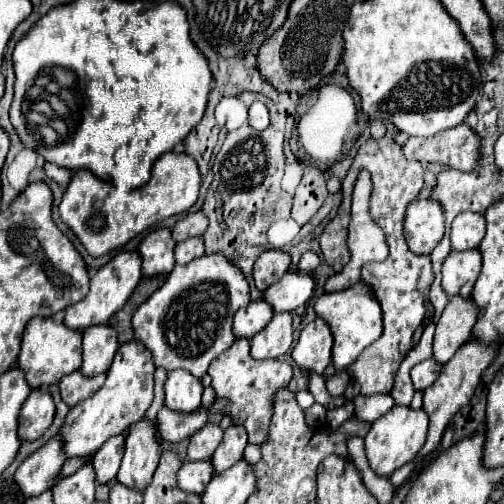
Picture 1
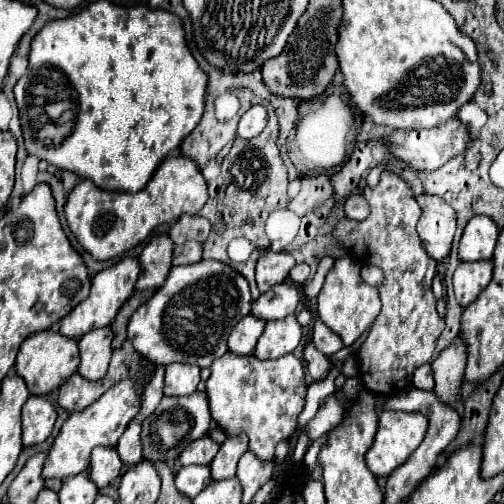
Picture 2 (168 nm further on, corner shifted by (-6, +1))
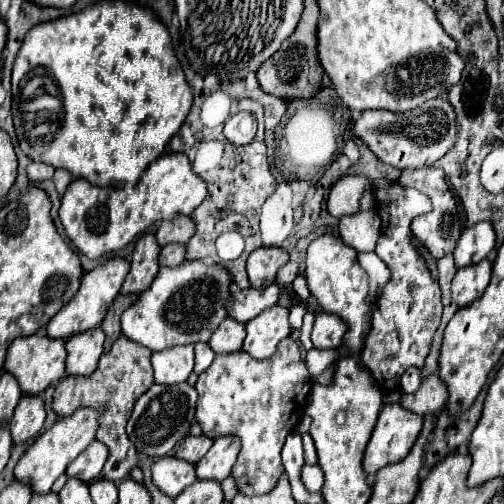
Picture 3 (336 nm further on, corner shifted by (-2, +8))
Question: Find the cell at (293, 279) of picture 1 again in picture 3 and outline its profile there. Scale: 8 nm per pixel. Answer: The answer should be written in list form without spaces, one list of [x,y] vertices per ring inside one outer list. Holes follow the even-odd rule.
[[[272,282],[270,286],[262,288],[248,288],[248,290],[236,290],[232,294],[232,300],[228,302],[228,316],[238,322],[248,322],[256,316],[260,316],[264,310],[278,304],[280,298],[280,286],[278,282]]]

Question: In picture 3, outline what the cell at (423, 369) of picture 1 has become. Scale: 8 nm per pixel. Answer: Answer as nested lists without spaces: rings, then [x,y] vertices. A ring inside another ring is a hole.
[[[408,368],[408,372],[404,372],[402,380],[400,380],[400,390],[404,394],[414,394],[422,384],[422,374],[418,368]]]

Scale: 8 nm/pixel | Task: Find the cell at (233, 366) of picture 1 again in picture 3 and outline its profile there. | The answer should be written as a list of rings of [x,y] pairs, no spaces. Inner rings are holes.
[[[292,338],[282,340],[280,348],[266,360],[256,360],[244,350],[216,354],[210,368],[198,376],[196,420],[204,436],[218,438],[234,434],[242,442],[242,450],[232,470],[242,494],[268,494],[276,486],[284,472],[280,450],[286,436],[302,420],[310,390],[312,378],[302,356],[298,356],[298,344]]]

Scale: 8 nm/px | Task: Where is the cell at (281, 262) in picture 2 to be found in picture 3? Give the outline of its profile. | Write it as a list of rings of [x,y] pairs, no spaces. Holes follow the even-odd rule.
[[[258,248],[248,258],[248,278],[254,288],[264,288],[276,280],[280,266],[288,262],[284,248]]]

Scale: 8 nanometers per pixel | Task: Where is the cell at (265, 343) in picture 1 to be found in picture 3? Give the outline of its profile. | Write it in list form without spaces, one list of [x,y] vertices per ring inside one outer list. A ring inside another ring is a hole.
[[[284,306],[270,308],[262,312],[258,318],[246,322],[246,340],[242,350],[246,350],[254,358],[268,358],[276,352],[278,344],[290,336],[292,328],[288,322],[290,310]]]

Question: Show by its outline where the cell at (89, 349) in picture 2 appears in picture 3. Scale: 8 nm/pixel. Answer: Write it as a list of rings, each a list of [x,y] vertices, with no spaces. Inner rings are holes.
[[[92,328],[88,332],[80,332],[66,340],[66,374],[88,376],[98,368],[102,356],[104,332],[102,328]]]

